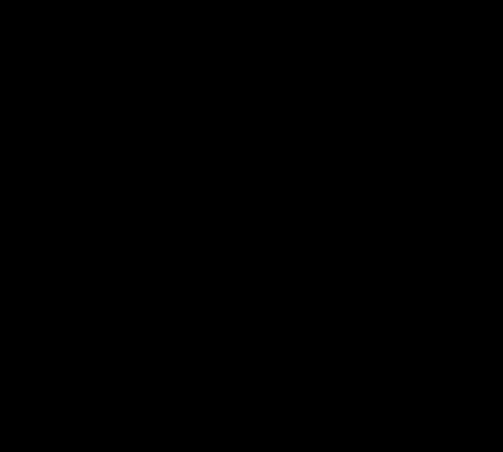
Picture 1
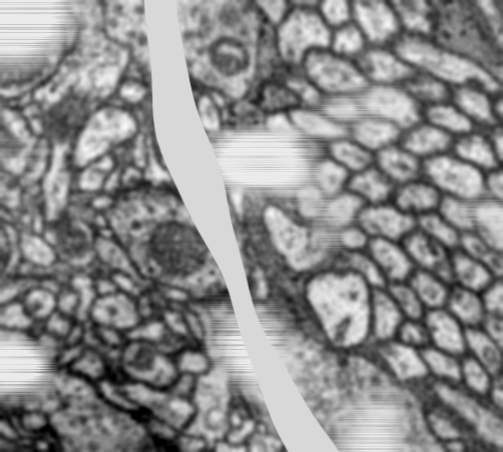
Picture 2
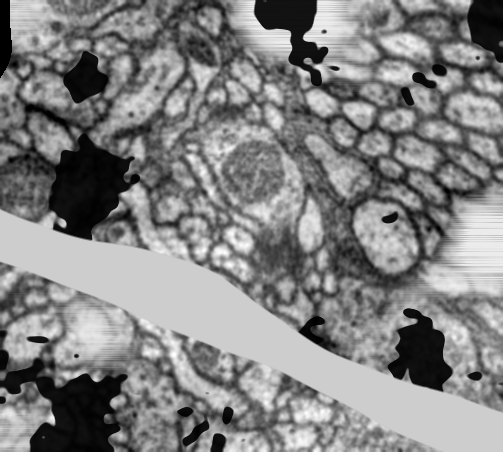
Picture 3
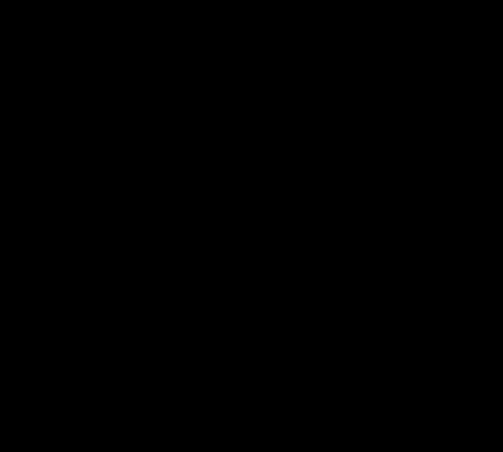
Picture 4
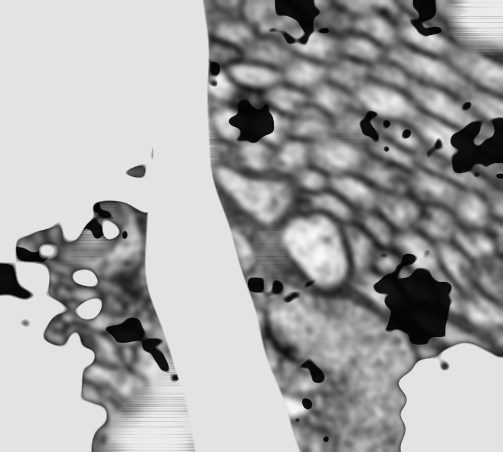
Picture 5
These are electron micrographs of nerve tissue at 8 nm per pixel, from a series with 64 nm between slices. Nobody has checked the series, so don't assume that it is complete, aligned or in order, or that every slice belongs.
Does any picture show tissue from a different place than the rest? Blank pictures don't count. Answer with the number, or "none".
none

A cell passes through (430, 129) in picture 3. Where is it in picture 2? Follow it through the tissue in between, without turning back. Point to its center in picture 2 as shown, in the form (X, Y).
(415, 197)

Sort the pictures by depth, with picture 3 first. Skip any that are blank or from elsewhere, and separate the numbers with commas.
3, 5, 2

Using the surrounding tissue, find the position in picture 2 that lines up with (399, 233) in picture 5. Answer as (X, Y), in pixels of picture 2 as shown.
(421, 303)

